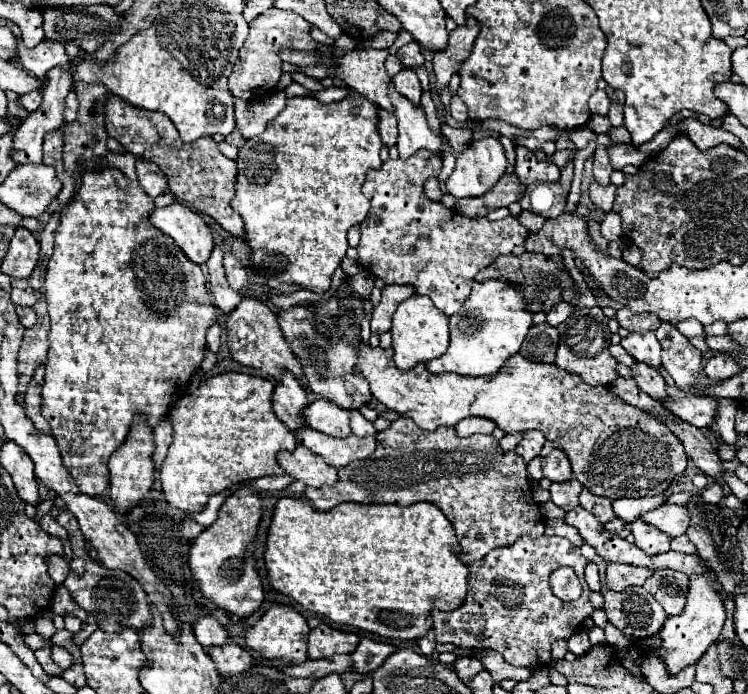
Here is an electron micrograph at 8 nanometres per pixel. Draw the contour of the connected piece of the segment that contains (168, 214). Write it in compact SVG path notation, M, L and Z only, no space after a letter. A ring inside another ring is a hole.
M174 203L162 209L154 209L150 223L162 233L170 235L190 261L204 265L210 259L210 253L216 245L212 231L202 215L194 213L190 207Z

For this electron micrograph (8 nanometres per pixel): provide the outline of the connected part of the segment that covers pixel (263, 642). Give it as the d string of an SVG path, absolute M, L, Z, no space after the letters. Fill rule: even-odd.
M272 605L262 615L262 619L246 631L246 645L266 659L282 659L286 663L304 663L308 659L308 653L306 653L308 633L310 633L310 627L306 619L294 607Z

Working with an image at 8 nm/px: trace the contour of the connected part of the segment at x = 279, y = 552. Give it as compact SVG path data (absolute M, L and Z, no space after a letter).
M284 497L276 503L276 511L268 529L268 541L266 541L266 567L270 575L270 583L276 591L282 595L288 595L296 603L300 603L304 609L320 613L328 617L334 623L352 625L370 633L376 633L380 637L396 637L396 639L420 639L432 629L430 611L434 607L442 611L454 611L460 607L460 603L466 599L466 587L468 587L468 565L458 559L458 539L454 533L452 523L444 517L444 513L432 505L432 503L414 503L412 507L398 507L398 505L358 505L358 503L340 503L332 511L316 511L308 501Z

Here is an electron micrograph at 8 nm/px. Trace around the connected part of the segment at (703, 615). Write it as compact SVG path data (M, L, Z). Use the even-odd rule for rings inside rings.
M706 567L706 571L702 575L690 577L688 601L686 601L682 615L668 617L662 631L660 631L660 639L662 639L660 659L666 665L666 671L670 671L674 675L684 667L694 665L704 655L704 651L714 641L718 641L724 621L726 621L726 611L724 611L724 601L718 593L718 581L716 581L714 571ZM710 579L714 579L714 583L710 583Z

